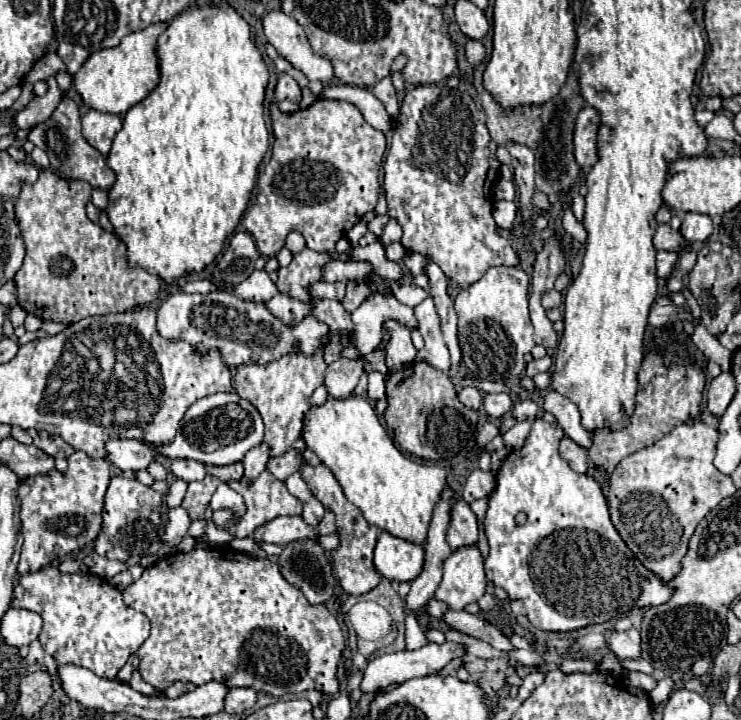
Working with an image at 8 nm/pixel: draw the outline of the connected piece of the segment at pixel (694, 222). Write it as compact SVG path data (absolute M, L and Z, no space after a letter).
M686 212L682 214L682 226L680 226L682 236L692 242L692 244L702 244L710 238L712 234L712 218L704 214L694 214Z

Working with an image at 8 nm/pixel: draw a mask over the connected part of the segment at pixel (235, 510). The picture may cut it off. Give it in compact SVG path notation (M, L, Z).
M220 486L216 490L216 494L212 496L212 502L210 502L212 510L222 510L222 512L230 512L232 518L228 522L228 526L234 526L242 520L242 516L246 514L246 500L242 494L230 490L228 486Z

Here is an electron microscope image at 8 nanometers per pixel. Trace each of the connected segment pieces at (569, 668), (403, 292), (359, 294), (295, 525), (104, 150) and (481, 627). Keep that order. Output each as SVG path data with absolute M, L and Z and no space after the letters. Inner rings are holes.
M563 658L560 670L564 672L564 674L572 674L572 673L586 673L592 674L598 668L598 664L594 661L587 660L579 660L579 659L570 659Z
M408 283L394 286L392 294L400 303L412 308L430 296L423 288Z
M348 281L342 305L347 312L352 313L370 295L370 292L370 288L365 283Z
M324 514L324 518L316 526L306 524L306 520L302 516L280 516L280 518L274 518L272 522L268 522L268 526L256 528L254 536L256 536L256 540L266 540L266 542L272 542L272 544L288 544L288 542L294 542L294 540L306 540L306 538L326 536L326 534L332 534L334 530L336 530L336 526L334 526L334 514Z
M88 110L82 118L84 138L102 154L108 156L114 136L120 130L122 120L116 114L102 114L98 110Z
M448 610L448 612L444 614L444 622L446 622L450 628L454 628L454 630L458 630L458 632L470 636L470 638L484 640L484 642L487 642L500 652L512 652L512 650L514 650L514 646L510 644L510 640L508 640L500 630L496 630L496 628L494 628L492 624L488 624L486 620L482 620L482 618L478 618L478 616L472 616L472 614L464 612L464 610L460 610L460 612Z

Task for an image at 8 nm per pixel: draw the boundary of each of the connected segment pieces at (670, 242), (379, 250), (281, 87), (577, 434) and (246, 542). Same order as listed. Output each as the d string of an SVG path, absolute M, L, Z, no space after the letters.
M660 224L654 234L654 248L656 250L674 250L680 244L680 234L676 234L668 224Z
M350 242L350 258L356 260L356 262L370 262L374 272L380 276L386 272L390 280L396 280L398 276L402 276L400 272L400 266L396 266L394 262L390 262L384 254L384 246L382 244L368 244L367 246L360 246L358 242Z
M280 74L274 96L276 96L276 100L290 100L290 102L296 102L298 104L302 100L302 90L300 90L298 82L292 76Z
M550 390L544 396L544 410L556 416L556 420L564 428L566 436L572 438L578 446L582 446L586 450L592 446L592 434L582 426L580 410L572 402L568 402L568 398Z
M236 538L236 540L232 540L230 542L230 546L232 548L236 548L238 552L244 552L244 554L248 554L248 556L256 556L256 558L266 558L266 552L262 550L262 548L258 548L254 542L252 542L252 538Z

